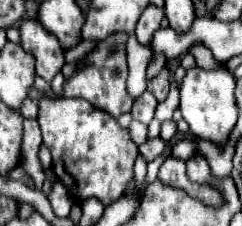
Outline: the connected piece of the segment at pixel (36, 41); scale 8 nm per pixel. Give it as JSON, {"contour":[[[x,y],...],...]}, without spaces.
{"contour":[[[24,19],[20,23],[20,45],[36,57],[36,75],[50,83],[64,65],[64,49],[56,37],[44,31],[38,19]]]}

